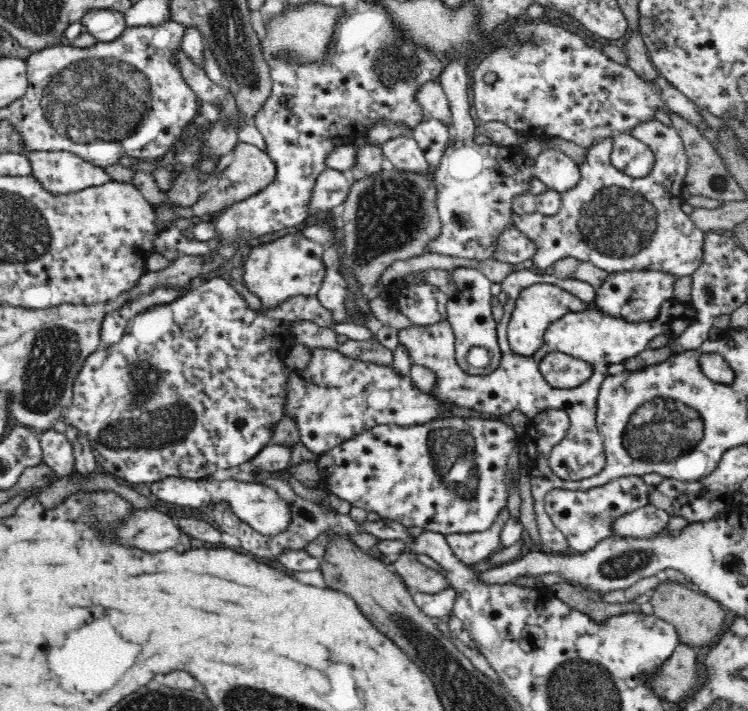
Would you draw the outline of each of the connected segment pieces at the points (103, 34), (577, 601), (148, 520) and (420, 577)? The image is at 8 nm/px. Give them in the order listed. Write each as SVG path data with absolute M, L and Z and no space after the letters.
M90 10L80 20L84 32L98 38L98 42L112 42L128 28L124 12L118 10Z
M514 578L510 582L512 586L524 588L524 590L550 590L552 596L556 596L562 604L566 604L570 610L584 614L590 618L590 622L606 624L614 620L616 616L642 616L644 610L640 604L606 604L606 602L594 602L584 596L584 592L578 592L566 584L550 584L546 586L542 578Z
M134 508L134 514L112 536L116 536L122 544L132 544L148 552L160 552L180 544L180 534L182 530L170 516L156 510Z
M402 552L396 558L392 558L390 562L394 564L398 576L406 582L406 586L414 586L418 592L434 594L434 596L446 592L450 588L450 584L446 582L444 574L422 566L416 558L418 556L414 552Z

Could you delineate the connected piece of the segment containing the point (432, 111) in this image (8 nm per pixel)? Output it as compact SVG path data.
M430 80L422 88L418 88L416 94L416 104L422 108L422 112L428 112L430 118L444 122L450 126L450 108L448 108L448 98L444 94L444 88L438 82Z

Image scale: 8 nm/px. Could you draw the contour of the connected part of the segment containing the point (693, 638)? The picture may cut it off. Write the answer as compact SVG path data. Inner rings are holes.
M674 582L666 584L666 586L660 586L652 596L652 610L654 610L654 616L662 622L668 622L668 624L674 624L676 630L678 630L678 636L680 636L680 644L686 644L690 648L710 648L710 646L716 646L726 628L730 626L730 612L726 612L720 604L716 604L714 600L698 594L696 590L692 588L682 588Z

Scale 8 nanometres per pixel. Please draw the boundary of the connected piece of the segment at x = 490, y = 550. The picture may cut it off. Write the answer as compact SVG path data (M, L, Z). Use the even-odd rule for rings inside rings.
M506 506L498 514L498 520L486 532L454 534L454 536L446 536L446 540L452 548L452 552L456 554L456 558L460 558L466 566L476 566L476 564L488 562L490 556L502 548L500 534L508 520L510 520L510 514L508 514L508 506Z

